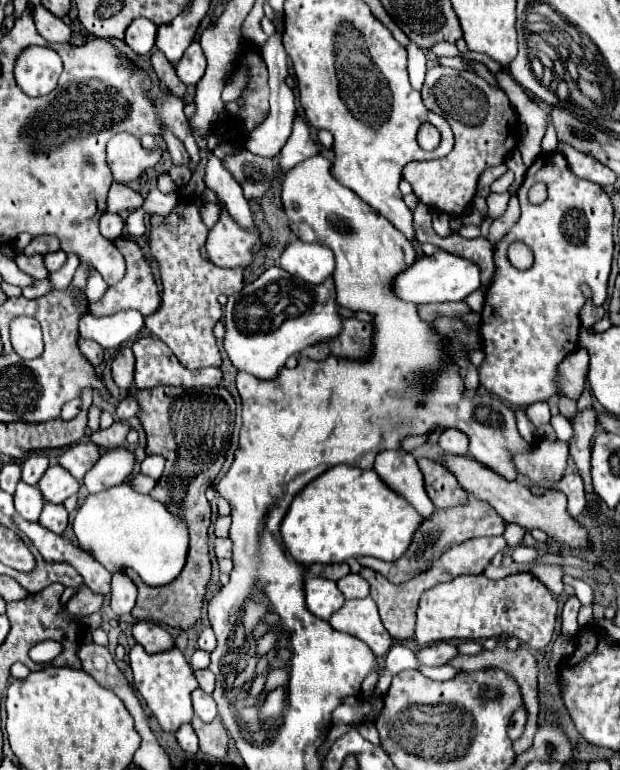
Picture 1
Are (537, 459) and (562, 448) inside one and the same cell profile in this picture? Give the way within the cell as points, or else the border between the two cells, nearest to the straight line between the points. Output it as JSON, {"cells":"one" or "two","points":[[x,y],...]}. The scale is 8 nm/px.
{"cells":"one","points":[[550,454]]}

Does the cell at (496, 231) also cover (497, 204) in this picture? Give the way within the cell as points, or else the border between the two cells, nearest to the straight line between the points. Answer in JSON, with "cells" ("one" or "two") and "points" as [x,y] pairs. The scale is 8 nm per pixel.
{"cells":"two","points":[[494,220],[497,219],[497,217],[503,215],[503,213],[506,211],[511,193]]}

